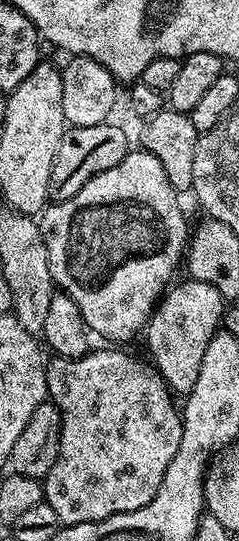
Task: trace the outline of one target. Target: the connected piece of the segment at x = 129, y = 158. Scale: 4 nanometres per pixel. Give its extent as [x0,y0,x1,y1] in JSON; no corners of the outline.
[38,147,190,343]

